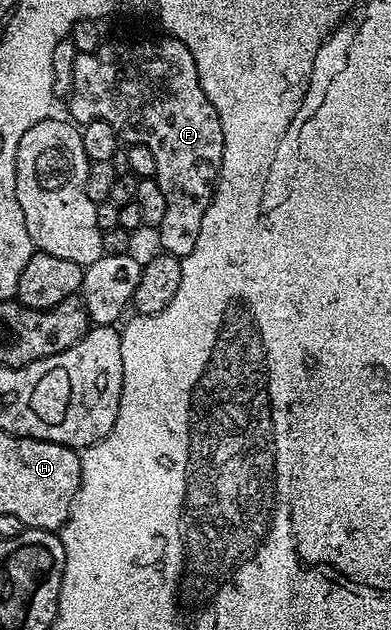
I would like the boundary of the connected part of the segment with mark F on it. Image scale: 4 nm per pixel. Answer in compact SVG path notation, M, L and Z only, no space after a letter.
M160 35L157 41L144 41L141 45L108 45L101 44L95 53L77 53L74 63L74 75L72 76L72 92L66 98L68 104L67 116L76 123L87 123L90 121L105 121L114 127L114 131L120 136L121 142L131 143L133 145L145 145L154 151L154 163L156 164L156 176L154 180L158 187L162 187L162 195L166 195L166 215L158 227L160 233L160 246L163 252L169 253L171 257L185 257L194 251L194 243L198 243L198 231L202 231L202 219L206 211L212 205L212 195L216 192L216 183L220 176L222 167L222 155L224 154L224 140L222 139L222 123L218 119L218 110L214 103L202 91L202 83L198 79L198 67L194 63L194 55L180 40L171 35Z

